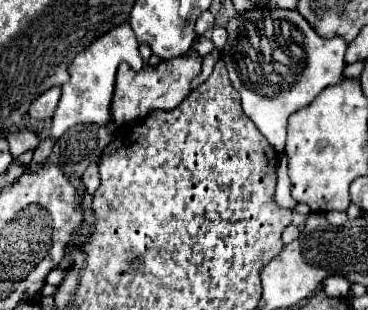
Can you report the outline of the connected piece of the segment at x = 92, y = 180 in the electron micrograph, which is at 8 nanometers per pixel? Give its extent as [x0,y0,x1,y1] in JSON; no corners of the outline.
[81,163,99,195]

